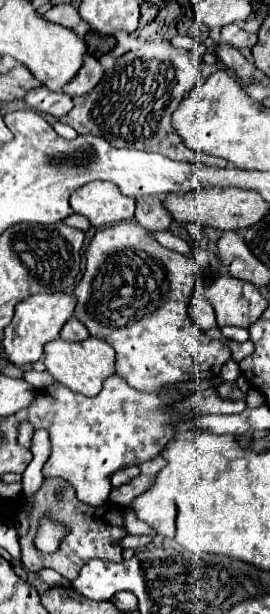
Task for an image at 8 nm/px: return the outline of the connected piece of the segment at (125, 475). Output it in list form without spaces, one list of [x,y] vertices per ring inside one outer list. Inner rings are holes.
[[[131,466],[131,468],[125,468],[125,470],[115,472],[115,474],[111,476],[111,484],[113,484],[113,488],[115,488],[115,486],[121,486],[121,484],[125,484],[125,482],[129,482],[129,480],[135,478],[139,472],[141,472],[139,466]]]

